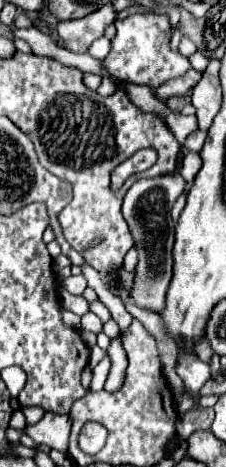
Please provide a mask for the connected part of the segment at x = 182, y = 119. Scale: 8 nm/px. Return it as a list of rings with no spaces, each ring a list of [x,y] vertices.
[[[171,110],[163,112],[163,116],[167,116],[167,124],[171,126],[171,132],[175,132],[175,138],[181,144],[183,144],[183,138],[197,128],[197,118],[195,116],[175,116]]]

